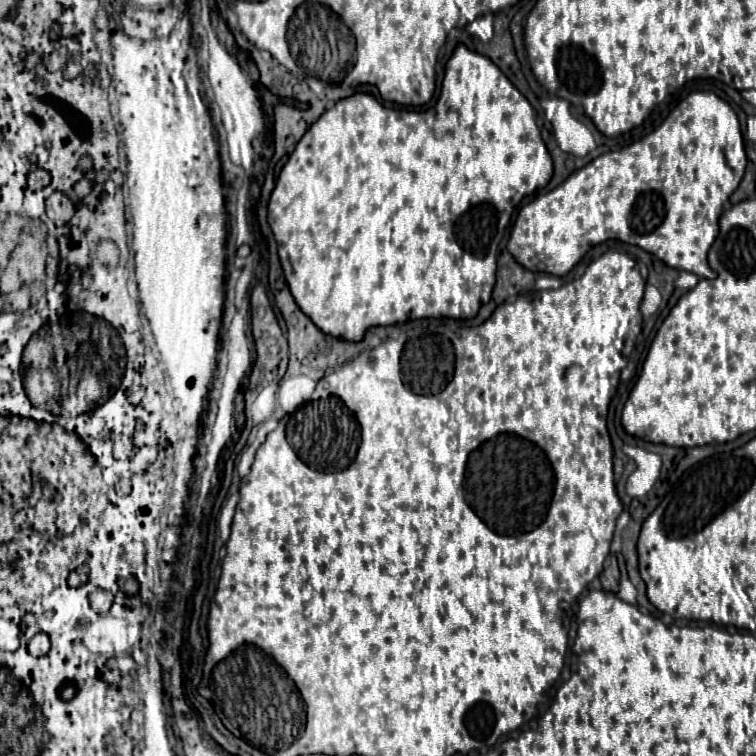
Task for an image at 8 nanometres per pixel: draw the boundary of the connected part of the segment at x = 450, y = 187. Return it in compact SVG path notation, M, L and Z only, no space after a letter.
M458 44L450 60L446 62L442 92L436 100L436 108L424 112L392 110L384 108L370 94L352 94L338 100L330 110L326 110L306 130L294 152L288 156L288 162L284 164L268 202L268 224L278 242L278 254L285 280L302 312L322 332L358 342L370 326L388 326L404 322L408 318L474 318L478 314L478 308L490 300L496 282L498 242L510 224L514 208L524 196L530 196L538 188L544 188L552 175L552 158L542 142L530 102L512 86L512 82L498 70L498 66L490 58L468 50L464 44Z

